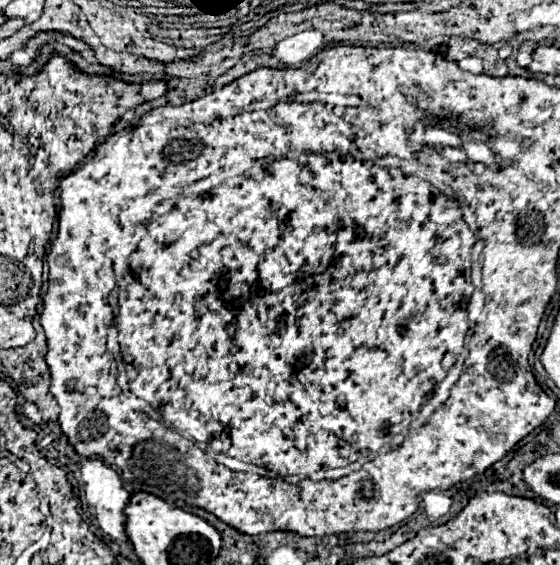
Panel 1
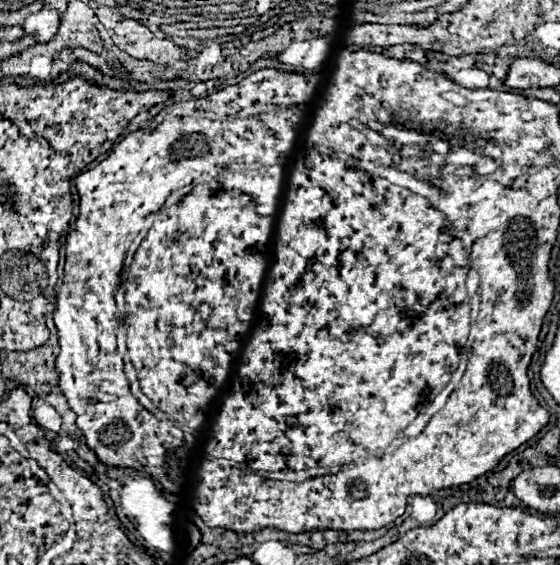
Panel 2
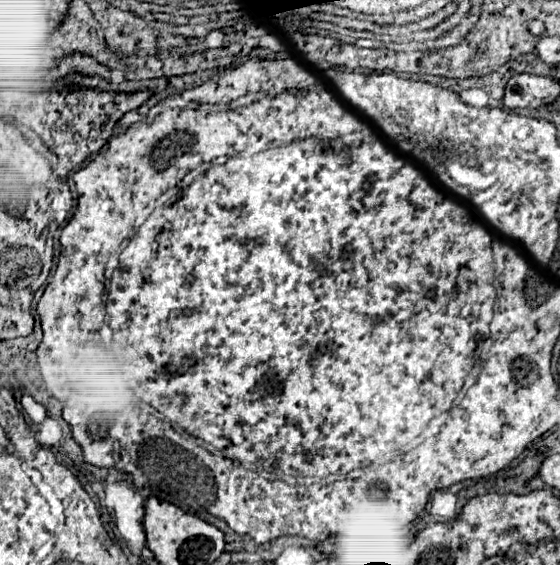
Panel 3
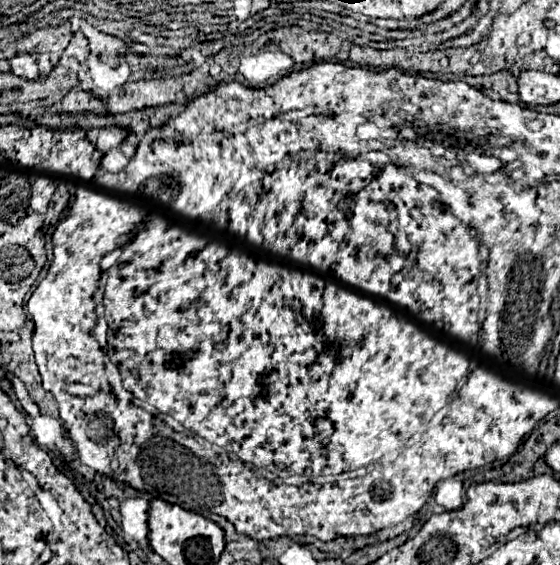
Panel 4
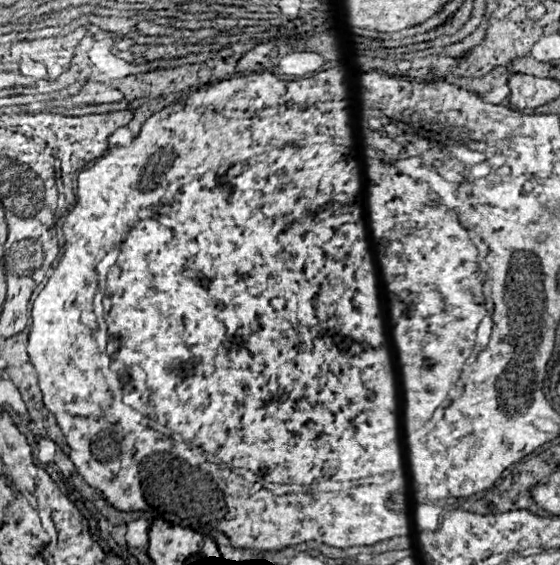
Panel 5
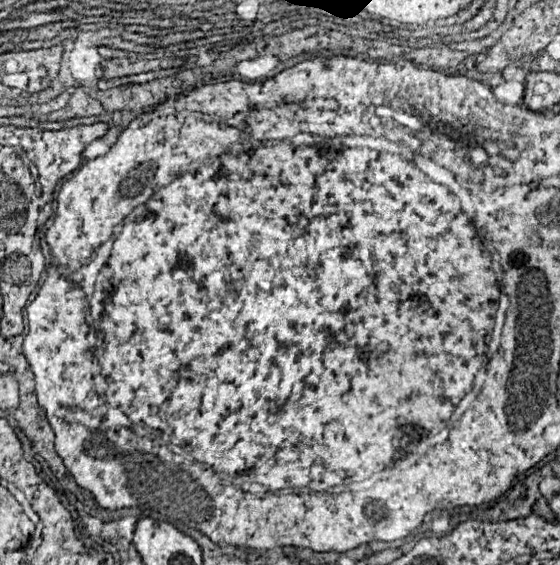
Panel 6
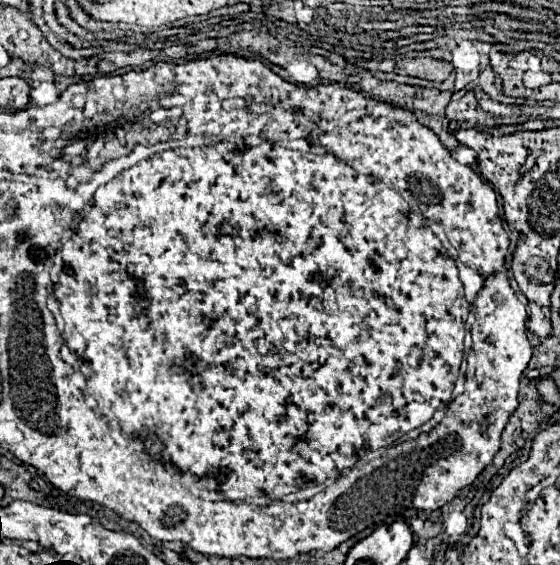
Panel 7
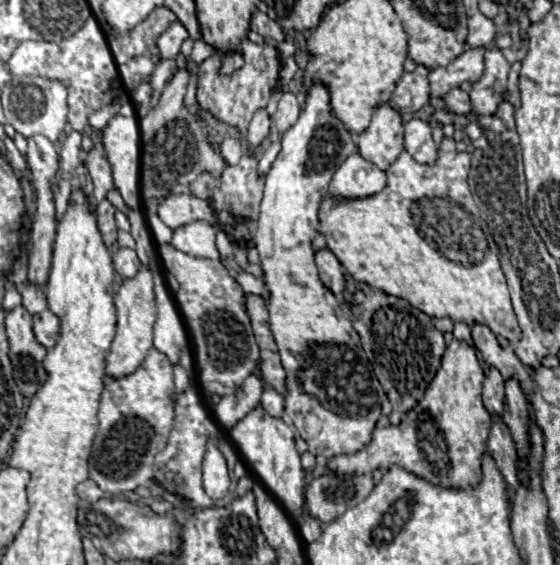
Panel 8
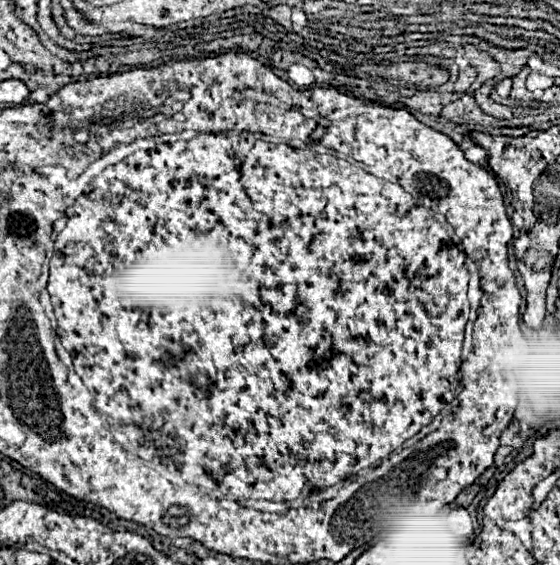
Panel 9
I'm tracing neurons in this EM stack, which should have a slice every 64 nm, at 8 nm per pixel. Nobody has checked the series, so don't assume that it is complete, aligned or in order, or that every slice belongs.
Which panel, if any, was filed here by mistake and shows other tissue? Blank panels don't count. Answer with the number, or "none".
8

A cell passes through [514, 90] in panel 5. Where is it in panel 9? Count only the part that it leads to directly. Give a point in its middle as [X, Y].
[13, 92]

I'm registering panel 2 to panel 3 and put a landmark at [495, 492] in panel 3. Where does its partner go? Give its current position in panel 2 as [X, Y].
[475, 504]

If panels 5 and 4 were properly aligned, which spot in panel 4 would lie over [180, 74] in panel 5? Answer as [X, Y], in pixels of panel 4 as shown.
[160, 92]

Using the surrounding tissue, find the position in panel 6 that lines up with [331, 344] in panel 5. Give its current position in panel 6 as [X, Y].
[318, 343]

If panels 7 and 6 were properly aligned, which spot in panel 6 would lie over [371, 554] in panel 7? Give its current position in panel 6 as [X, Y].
[175, 552]

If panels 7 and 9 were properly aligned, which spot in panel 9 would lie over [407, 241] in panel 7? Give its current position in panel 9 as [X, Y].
[411, 233]

